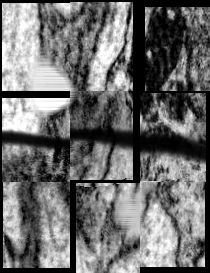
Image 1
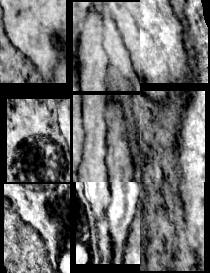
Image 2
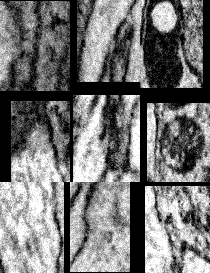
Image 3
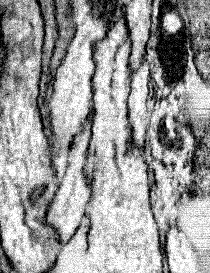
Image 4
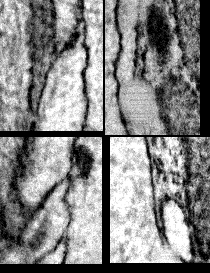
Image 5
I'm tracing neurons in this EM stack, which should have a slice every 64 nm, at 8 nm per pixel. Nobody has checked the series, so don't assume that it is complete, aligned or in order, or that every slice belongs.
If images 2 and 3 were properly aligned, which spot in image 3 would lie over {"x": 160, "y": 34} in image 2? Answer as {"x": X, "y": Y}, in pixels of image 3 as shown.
{"x": 18, "y": 212}

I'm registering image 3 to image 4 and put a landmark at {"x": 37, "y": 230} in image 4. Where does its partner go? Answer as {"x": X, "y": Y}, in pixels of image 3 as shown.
{"x": 30, "y": 231}

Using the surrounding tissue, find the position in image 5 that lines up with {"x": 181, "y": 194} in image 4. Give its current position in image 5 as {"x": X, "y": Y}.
{"x": 185, "y": 183}

